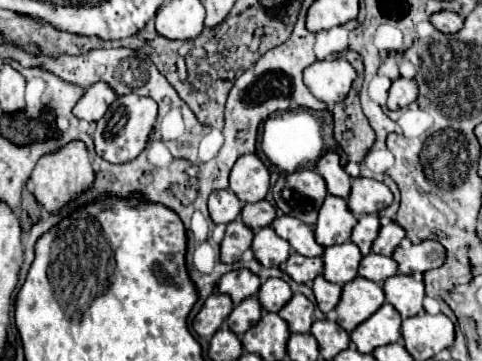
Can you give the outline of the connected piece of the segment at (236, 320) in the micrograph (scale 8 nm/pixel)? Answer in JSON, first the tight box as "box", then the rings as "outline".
{"box":[227,297,263,337],"outline":[[[249,297],[245,301],[241,301],[233,311],[231,315],[227,317],[227,327],[231,331],[237,333],[237,337],[241,337],[249,327],[257,325],[259,319],[263,315],[263,309],[261,309],[261,303],[257,297]]]}

